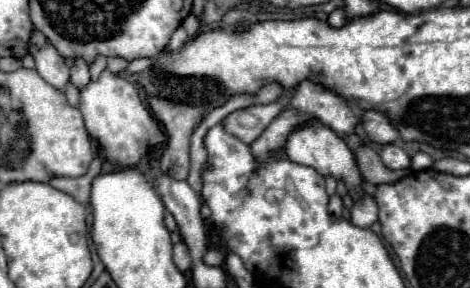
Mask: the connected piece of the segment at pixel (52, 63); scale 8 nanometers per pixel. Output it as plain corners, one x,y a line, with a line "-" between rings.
49,43
35,53
35,65
37,65
37,73
49,85
53,85
57,91
65,93
65,87
69,83
69,67
65,65
63,57

